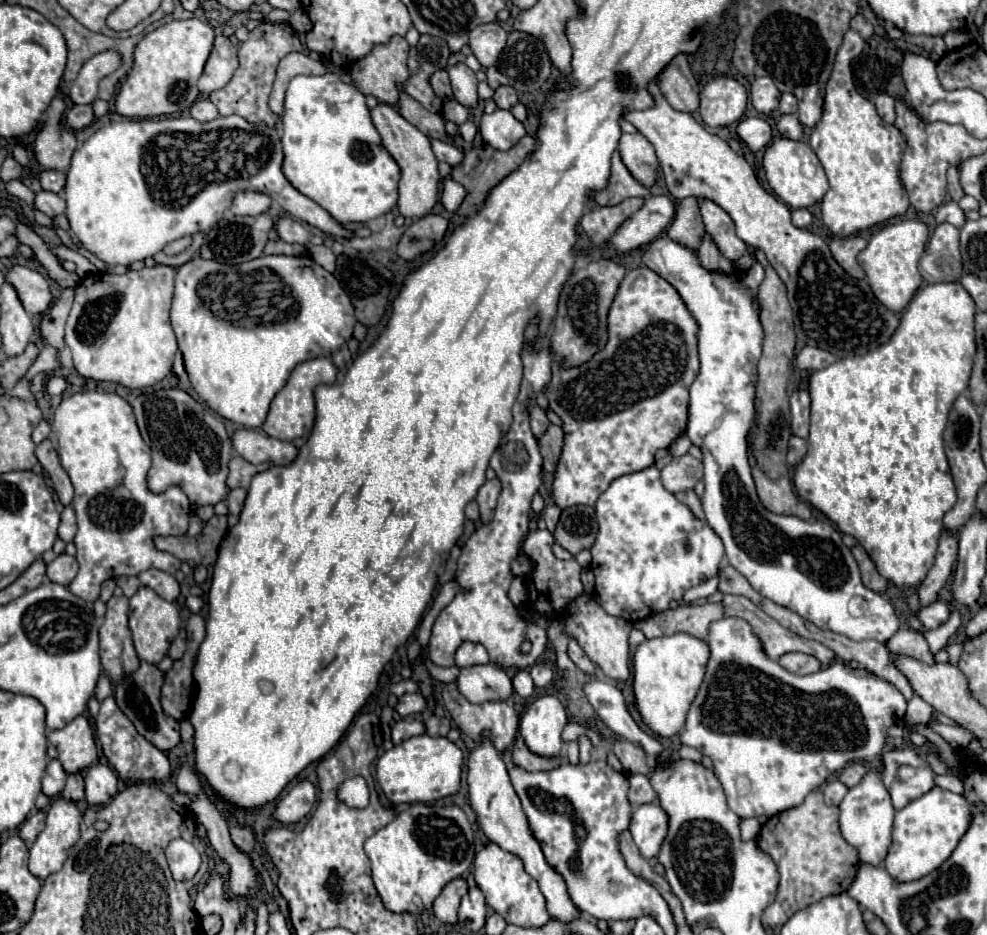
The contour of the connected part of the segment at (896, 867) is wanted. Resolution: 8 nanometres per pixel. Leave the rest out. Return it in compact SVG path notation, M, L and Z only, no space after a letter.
M932 787L928 793L910 801L904 809L896 811L892 831L894 841L888 851L888 857L884 859L884 869L898 882L908 883L926 877L950 857L960 837L968 829L968 823L970 823L970 807L966 799L952 791Z

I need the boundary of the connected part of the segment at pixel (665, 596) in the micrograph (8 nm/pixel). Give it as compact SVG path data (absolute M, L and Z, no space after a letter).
M654 465L614 479L612 485L596 501L596 519L598 537L592 545L590 565L592 573L596 575L594 599L610 615L622 617L630 623L642 621L652 613L666 611L672 599L680 601L686 589L718 575L724 557L724 545L720 537L716 537L714 529L706 521L698 519L688 509L688 505L680 503L662 487L660 471Z

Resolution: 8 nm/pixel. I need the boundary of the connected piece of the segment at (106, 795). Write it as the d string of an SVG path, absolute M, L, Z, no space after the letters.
M92 765L86 775L86 803L90 807L106 805L118 793L118 775L110 765Z

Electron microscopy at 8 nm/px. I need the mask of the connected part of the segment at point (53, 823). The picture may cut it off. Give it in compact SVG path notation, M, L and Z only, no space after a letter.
M66 799L52 801L46 817L46 827L30 845L30 871L46 879L50 873L62 869L68 849L80 837L80 809Z

